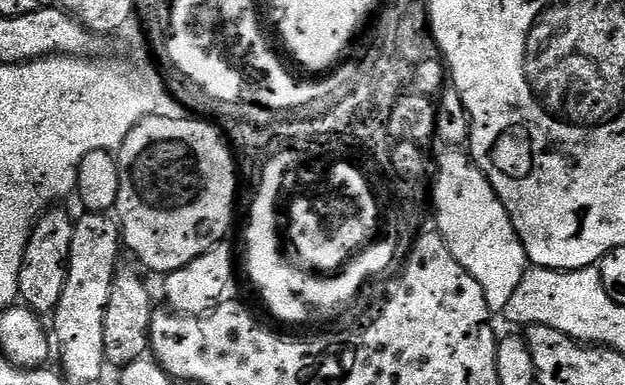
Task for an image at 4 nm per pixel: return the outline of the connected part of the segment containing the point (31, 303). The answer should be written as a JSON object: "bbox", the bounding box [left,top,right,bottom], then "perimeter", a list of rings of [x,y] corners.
{"bbox":[18,206,74,314],"perimeter":[[[62,206],[51,207],[34,223],[24,254],[24,262],[20,266],[18,283],[18,294],[25,307],[39,314],[52,314],[56,310],[60,294],[64,294],[64,282],[68,278],[73,233],[74,220]]]}

